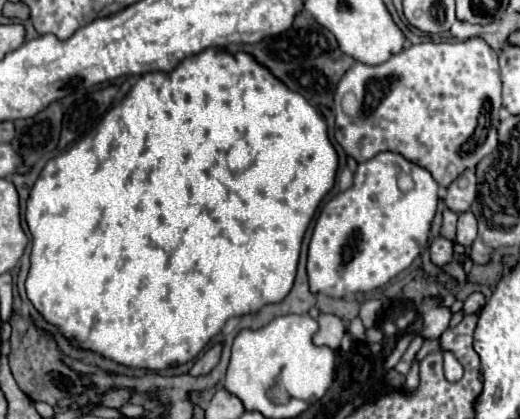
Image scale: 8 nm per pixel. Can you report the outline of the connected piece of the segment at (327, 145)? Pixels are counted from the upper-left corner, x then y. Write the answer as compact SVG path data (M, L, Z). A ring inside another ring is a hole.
M206 49L190 59L184 59L174 69L174 107L170 105L170 97L172 91L168 73L142 75L130 89L130 95L120 105L110 109L94 131L74 143L70 151L46 163L30 191L26 207L26 221L32 233L26 295L34 309L48 323L56 325L74 347L100 353L118 365L150 371L162 371L170 365L184 365L192 361L208 345L208 341L220 333L230 317L254 315L260 307L280 303L290 293L296 277L302 245L300 241L314 217L314 211L318 209L316 203L320 203L334 187L338 169L338 155L328 139L324 115L302 95L290 91L282 81L274 79L266 67L258 67L258 63L242 51L228 53L224 49Z

